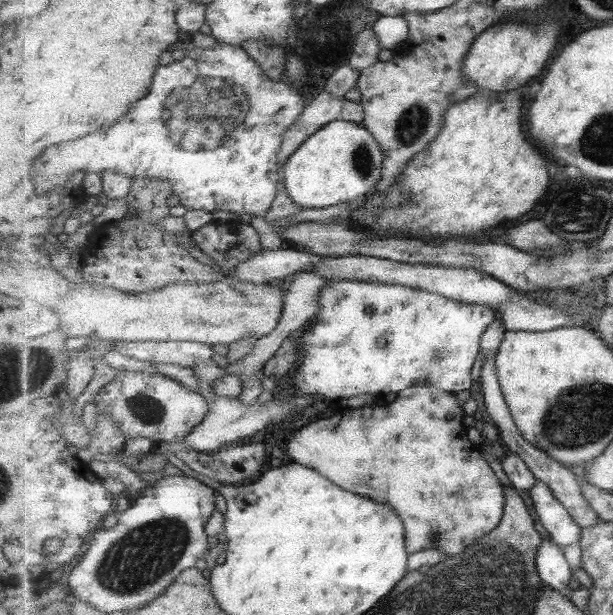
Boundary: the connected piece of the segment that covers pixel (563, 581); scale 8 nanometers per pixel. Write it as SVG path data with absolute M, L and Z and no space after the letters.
M543 539L537 564L540 567L541 578L546 585L551 585L555 591L563 595L573 595L571 581L573 581L573 567L568 557L565 556L565 547L553 539Z

